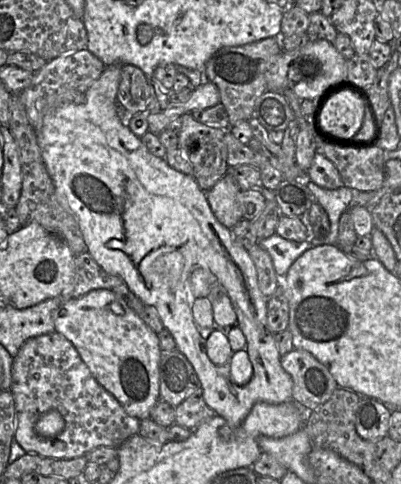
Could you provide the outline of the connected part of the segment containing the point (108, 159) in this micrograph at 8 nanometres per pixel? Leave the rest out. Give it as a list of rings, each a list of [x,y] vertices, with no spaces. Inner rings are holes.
[[[121,65],[106,66],[102,75],[85,92],[82,103],[56,108],[44,116],[42,126],[36,132],[37,143],[56,195],[64,198],[77,217],[87,252],[105,272],[121,277],[143,303],[156,308],[164,329],[174,339],[176,349],[193,366],[206,404],[235,430],[255,403],[279,404],[292,399],[292,378],[282,368],[275,335],[267,328],[268,298],[259,288],[249,251],[235,242],[231,230],[216,219],[205,191],[194,177],[175,170],[164,158],[151,154],[140,137],[121,122],[119,108],[116,108],[120,79]],[[197,267],[207,271],[209,285],[219,284],[236,312],[236,326],[246,341],[243,350],[248,354],[253,368],[250,381],[243,386],[232,382],[229,360],[223,365],[216,365],[207,356],[205,340],[214,329],[199,327],[192,313],[195,299],[191,294],[189,275]]]

